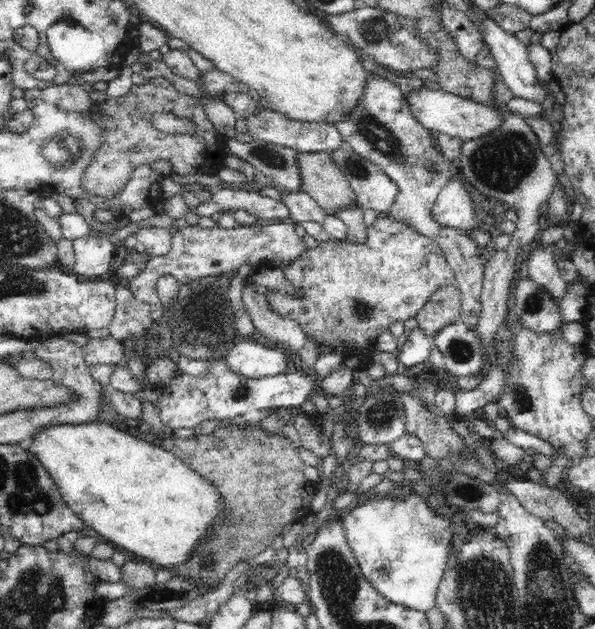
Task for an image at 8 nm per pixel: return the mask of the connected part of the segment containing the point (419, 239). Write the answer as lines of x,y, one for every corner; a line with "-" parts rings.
379,215
367,227
365,243
351,240
322,242
315,248
306,249
297,259
281,266
284,278
293,284
297,295
288,295
276,289
261,290
272,312
286,319
298,321
306,337
312,338
318,355
333,350
343,355
352,369
363,370
372,363
370,352
374,352
377,336
388,331
394,322
405,322
415,318
417,312
427,303
428,297
440,287
456,285
456,273
444,258
444,251
438,243
420,234
387,215

